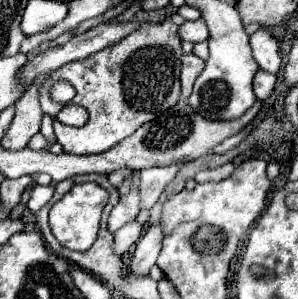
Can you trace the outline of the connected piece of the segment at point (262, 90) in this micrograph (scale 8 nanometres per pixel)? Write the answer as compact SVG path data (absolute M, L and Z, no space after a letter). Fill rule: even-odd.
M258 70L256 76L254 76L254 94L258 100L268 100L272 90L274 90L274 84L276 84L276 76L270 74L270 72L262 72Z

